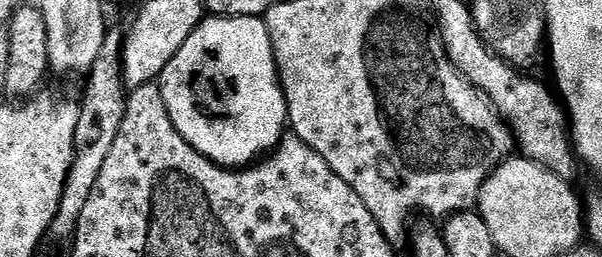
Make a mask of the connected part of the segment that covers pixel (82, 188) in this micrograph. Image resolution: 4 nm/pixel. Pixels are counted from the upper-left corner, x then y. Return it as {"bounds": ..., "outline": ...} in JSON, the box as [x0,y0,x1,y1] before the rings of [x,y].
{"bounds":[51,29,129,240],"outline":[[[111,29],[103,41],[103,50],[95,61],[92,70],[87,73],[85,96],[80,96],[81,112],[79,125],[75,125],[75,153],[71,161],[71,169],[67,173],[67,181],[63,185],[63,197],[59,201],[59,209],[55,213],[55,221],[51,228],[52,238],[72,240],[77,233],[79,213],[87,205],[87,197],[91,197],[91,189],[95,189],[95,181],[99,181],[99,172],[103,169],[115,139],[119,137],[119,128],[123,125],[123,117],[127,109],[129,96],[125,85],[125,69],[122,51],[125,48],[124,34]]]}

